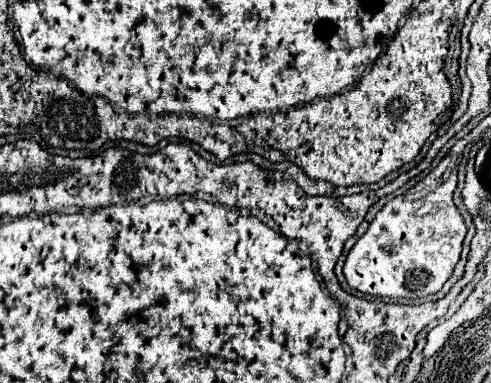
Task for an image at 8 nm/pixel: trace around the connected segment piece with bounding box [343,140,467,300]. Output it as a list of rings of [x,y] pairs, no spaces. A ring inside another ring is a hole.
[[[466,140],[458,141],[453,152],[451,149],[435,170],[383,206],[377,220],[371,222],[345,260],[343,274],[351,288],[363,294],[417,300],[439,292],[451,278],[467,232],[463,216],[453,202],[458,183],[457,165],[466,144]]]

